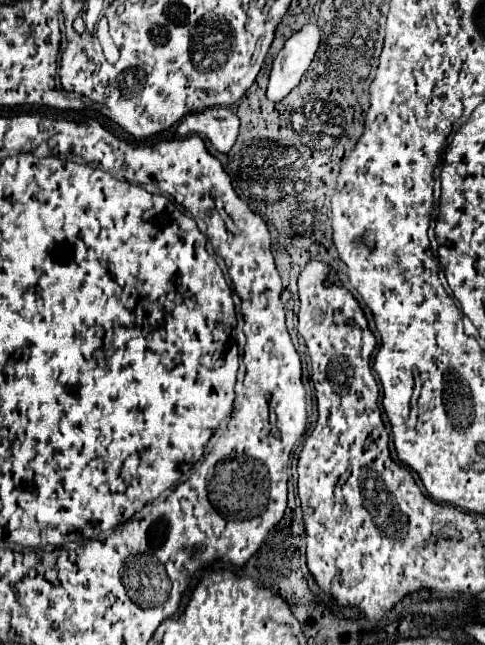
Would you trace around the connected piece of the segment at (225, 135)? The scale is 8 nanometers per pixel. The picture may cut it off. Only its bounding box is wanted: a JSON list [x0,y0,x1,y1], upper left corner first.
[178,107,240,153]

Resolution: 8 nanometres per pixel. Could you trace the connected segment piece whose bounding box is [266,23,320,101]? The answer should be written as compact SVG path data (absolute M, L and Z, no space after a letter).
M316 23L304 25L298 33L294 33L278 53L272 65L270 83L268 83L268 99L282 101L302 79L306 69L310 67L316 49L320 43L320 29Z

